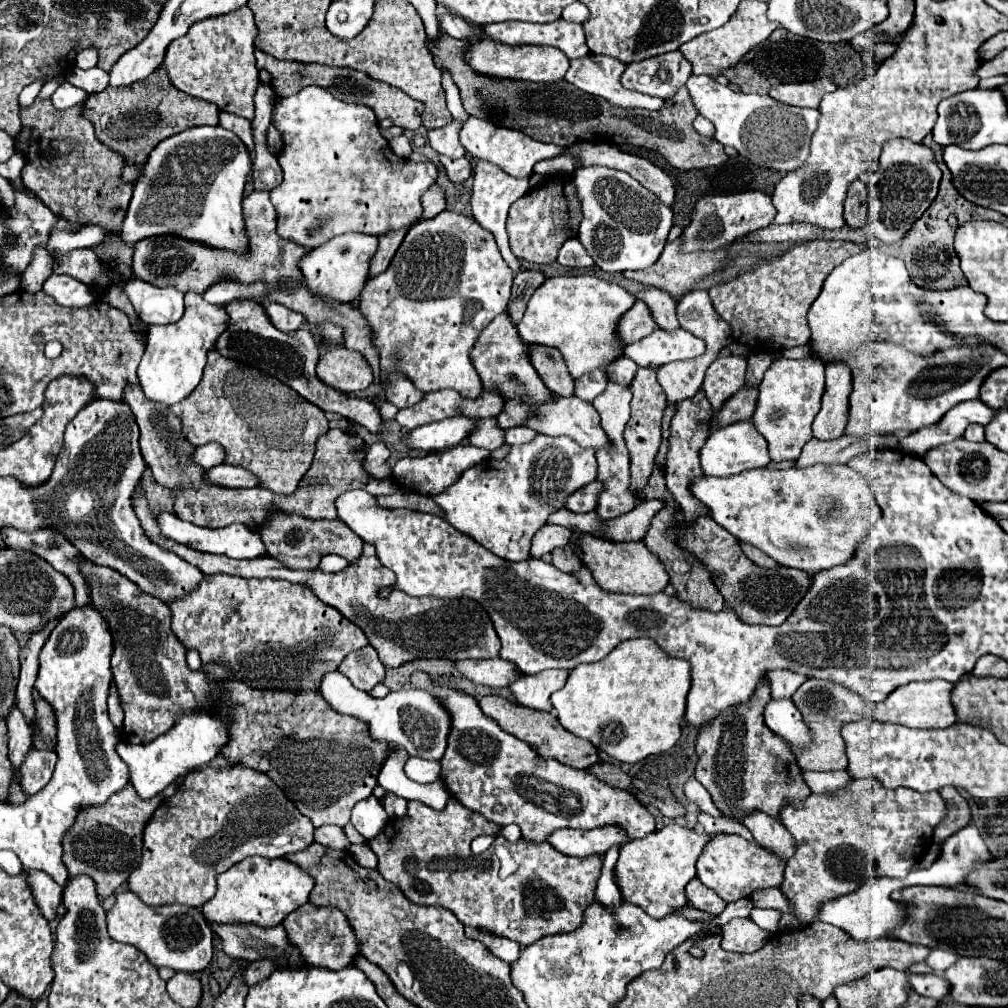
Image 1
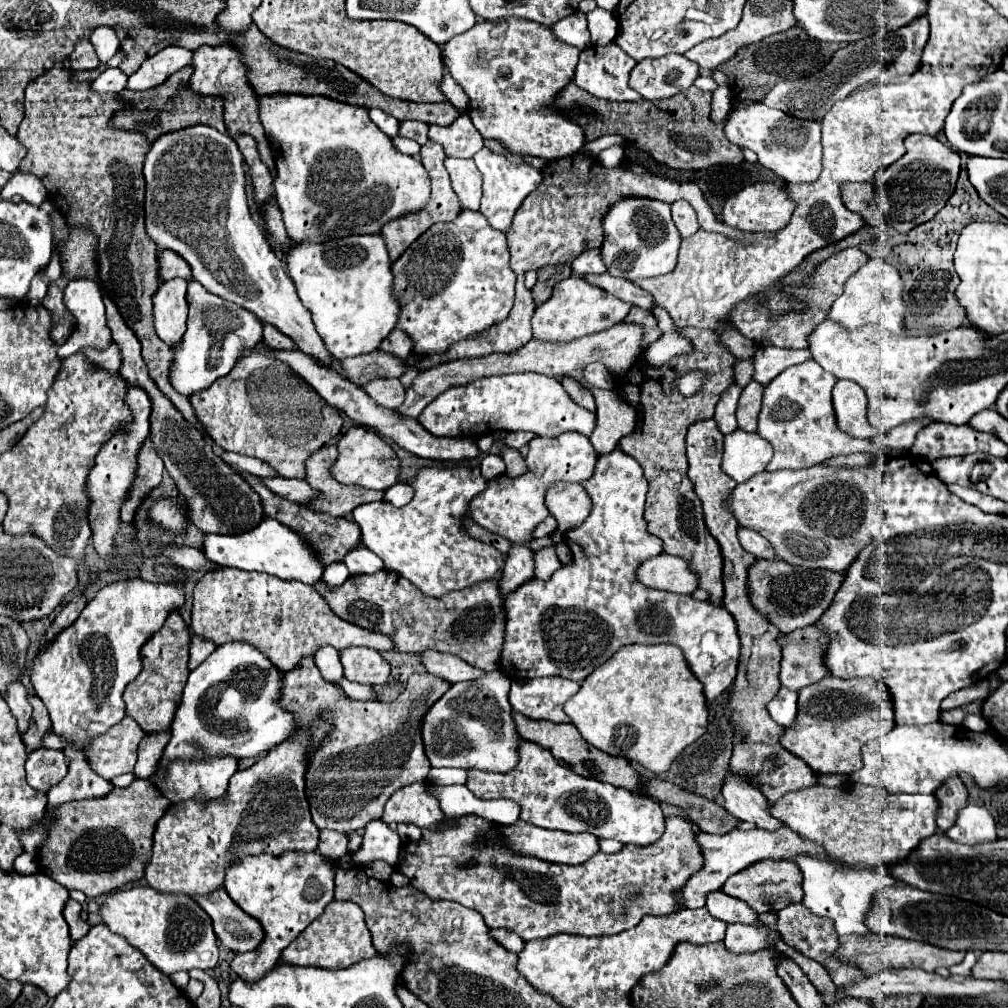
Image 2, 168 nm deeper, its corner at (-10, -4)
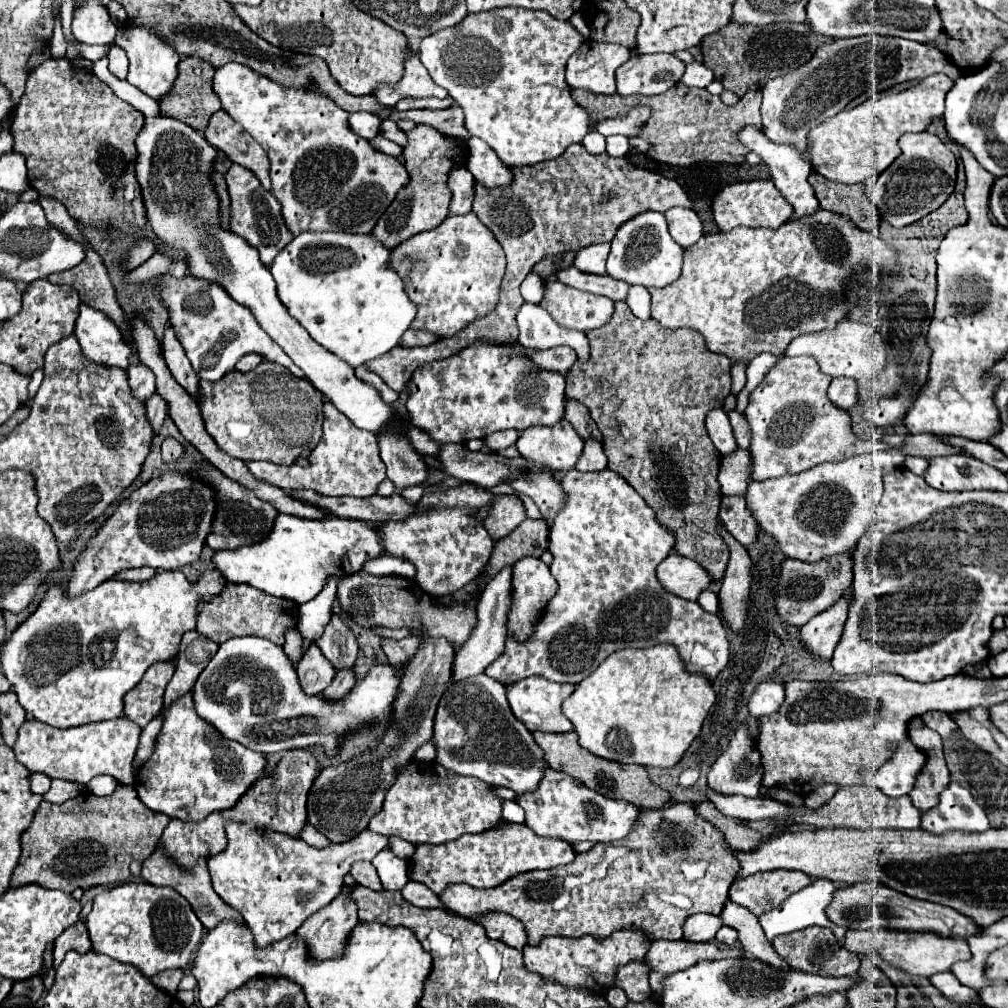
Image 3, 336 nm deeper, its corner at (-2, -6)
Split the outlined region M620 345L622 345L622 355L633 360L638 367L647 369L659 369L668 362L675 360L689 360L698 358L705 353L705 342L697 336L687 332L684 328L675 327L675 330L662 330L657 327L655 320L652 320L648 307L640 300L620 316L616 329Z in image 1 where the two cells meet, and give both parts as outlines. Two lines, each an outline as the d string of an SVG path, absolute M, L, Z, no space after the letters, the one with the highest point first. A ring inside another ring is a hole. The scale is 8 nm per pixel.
M636 300L635 304L620 316L616 333L622 349L629 346L633 342L638 342L645 338L648 334L652 334L657 327L655 320L652 320L648 307L640 300Z
M655 328L642 340L633 342L622 351L622 355L633 360L638 367L659 369L668 362L698 358L705 353L705 342L684 328L675 330Z

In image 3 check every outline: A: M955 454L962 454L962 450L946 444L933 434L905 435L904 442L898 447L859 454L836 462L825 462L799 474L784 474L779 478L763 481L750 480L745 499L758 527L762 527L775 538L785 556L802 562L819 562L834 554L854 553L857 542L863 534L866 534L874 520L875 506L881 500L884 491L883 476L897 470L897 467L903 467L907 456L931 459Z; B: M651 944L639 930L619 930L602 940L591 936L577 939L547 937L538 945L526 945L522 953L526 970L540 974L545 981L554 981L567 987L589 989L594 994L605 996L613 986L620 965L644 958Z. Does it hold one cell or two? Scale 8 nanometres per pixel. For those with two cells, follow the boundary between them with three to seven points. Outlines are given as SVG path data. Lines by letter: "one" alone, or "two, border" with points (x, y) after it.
A: one
B: one

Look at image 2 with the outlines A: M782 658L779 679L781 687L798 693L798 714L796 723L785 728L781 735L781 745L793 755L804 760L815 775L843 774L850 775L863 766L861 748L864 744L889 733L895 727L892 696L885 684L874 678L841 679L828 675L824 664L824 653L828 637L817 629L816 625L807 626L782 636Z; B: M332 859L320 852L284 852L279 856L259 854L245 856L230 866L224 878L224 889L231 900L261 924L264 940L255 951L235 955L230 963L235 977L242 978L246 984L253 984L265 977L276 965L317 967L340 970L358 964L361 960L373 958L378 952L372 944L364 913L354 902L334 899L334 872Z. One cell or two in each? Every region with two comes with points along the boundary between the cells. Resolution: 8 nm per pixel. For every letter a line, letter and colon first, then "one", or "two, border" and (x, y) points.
A: two, border (827, 675), (803, 687), (798, 693)
B: two, border (333, 898), (320, 914), (280, 952), (278, 964)

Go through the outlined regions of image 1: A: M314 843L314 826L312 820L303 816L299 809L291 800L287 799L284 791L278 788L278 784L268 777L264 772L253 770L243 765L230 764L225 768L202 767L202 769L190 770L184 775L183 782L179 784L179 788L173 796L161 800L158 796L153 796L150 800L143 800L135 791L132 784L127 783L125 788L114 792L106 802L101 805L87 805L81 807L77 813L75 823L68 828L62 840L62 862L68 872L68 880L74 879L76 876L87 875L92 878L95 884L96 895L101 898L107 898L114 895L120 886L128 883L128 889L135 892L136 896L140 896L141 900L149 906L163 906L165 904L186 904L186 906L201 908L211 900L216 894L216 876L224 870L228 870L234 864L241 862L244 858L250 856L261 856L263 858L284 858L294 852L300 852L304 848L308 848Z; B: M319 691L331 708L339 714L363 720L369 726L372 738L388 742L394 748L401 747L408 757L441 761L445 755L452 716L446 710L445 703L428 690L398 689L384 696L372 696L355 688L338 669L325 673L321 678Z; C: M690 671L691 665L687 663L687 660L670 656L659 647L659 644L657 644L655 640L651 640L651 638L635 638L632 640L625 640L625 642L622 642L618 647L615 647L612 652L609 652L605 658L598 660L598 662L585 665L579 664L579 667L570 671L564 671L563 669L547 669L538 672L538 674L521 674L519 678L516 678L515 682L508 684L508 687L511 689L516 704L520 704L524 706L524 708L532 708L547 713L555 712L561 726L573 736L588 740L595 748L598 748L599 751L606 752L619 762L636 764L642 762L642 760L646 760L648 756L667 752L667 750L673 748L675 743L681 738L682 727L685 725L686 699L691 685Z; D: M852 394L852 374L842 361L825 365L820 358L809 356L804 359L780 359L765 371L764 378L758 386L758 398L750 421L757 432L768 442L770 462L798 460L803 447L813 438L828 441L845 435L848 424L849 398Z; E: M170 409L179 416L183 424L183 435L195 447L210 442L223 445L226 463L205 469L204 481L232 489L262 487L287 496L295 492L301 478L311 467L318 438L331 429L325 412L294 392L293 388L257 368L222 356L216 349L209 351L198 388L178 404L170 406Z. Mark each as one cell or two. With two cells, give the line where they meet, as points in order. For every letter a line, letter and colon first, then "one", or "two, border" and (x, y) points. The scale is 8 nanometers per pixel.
A: two, border (162, 800), (142, 829), (141, 857), (139, 863), (128, 875), (128, 882)
B: one
C: two, border (569, 671), (565, 683), (549, 697), (554, 711)
D: two, border (826, 365), (821, 405), (811, 425), (811, 433), (814, 437)
E: two, border (226, 463), (239, 465), (251, 471), (258, 478), (260, 486)

